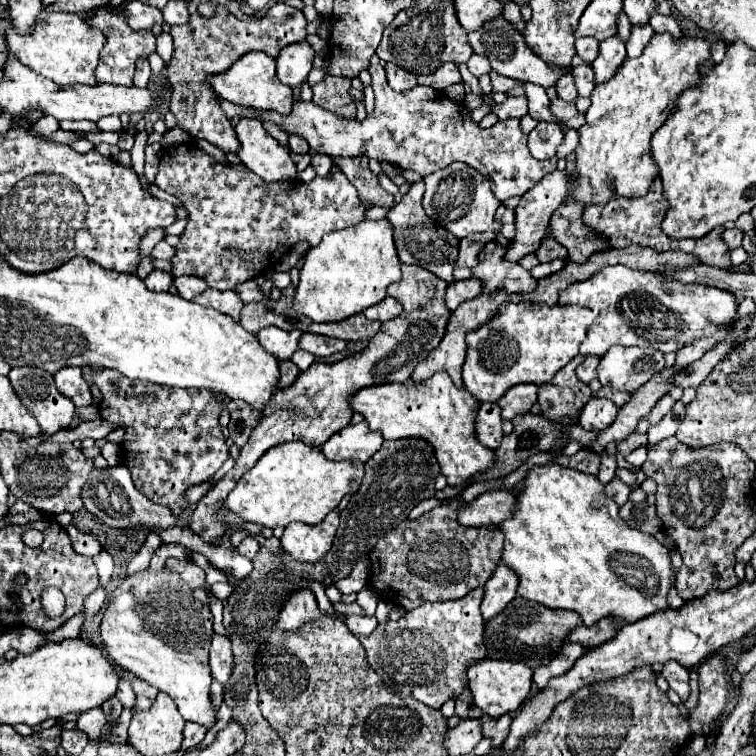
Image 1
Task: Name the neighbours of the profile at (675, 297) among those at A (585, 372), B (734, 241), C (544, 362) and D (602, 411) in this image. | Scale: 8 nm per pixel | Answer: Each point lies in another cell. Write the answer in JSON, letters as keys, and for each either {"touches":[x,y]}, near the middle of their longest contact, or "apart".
{"A":{"touches":[593,354]},"B":"apart","C":{"touches":[585,337]},"D":"apart"}

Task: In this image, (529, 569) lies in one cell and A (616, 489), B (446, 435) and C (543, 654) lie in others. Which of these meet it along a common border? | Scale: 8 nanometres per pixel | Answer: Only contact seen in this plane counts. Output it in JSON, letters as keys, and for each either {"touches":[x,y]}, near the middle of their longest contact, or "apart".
{"A":{"touches":[610,498]},"B":"apart","C":{"touches":[551,608]}}

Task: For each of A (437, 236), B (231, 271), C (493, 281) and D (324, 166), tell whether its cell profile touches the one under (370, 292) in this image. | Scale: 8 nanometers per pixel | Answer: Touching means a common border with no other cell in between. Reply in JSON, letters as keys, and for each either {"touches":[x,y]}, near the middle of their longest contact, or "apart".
{"A":{"touches":[392,232]},"B":{"touches":[336,230]},"C":"apart","D":"apart"}

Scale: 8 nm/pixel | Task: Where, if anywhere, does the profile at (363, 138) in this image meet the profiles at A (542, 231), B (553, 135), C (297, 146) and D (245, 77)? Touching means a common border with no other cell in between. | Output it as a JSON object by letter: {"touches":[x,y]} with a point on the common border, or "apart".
{"A":{"touches":[538,182]},"B":{"touches":[532,154]},"C":{"touches":[302,137]},"D":{"touches":[278,113]}}

